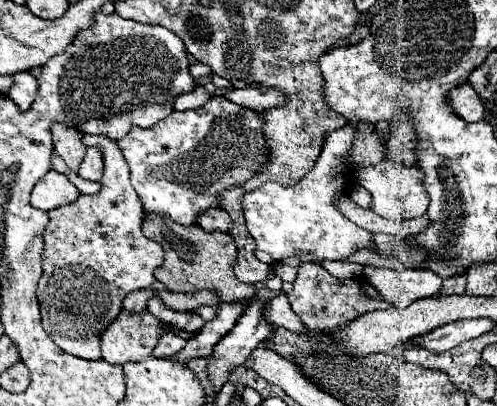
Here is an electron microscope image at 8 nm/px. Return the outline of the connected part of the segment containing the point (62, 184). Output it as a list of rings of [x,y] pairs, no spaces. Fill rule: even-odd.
[[[49,170],[47,176],[43,176],[43,180],[39,180],[39,184],[33,188],[31,206],[49,212],[57,206],[71,204],[79,196],[81,192],[75,188],[75,184],[71,184],[65,174]]]

